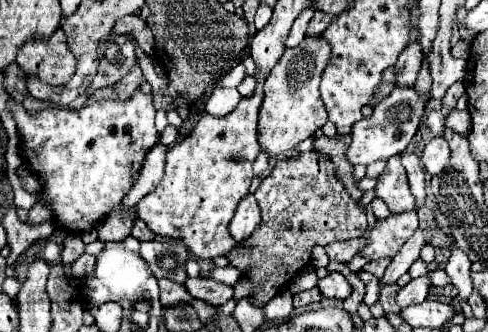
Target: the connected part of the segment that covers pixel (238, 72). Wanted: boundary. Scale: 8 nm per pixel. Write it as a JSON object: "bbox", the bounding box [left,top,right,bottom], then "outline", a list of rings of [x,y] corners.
{"bbox":[215,64,245,88],"outline":[[[237,64],[231,72],[227,72],[223,78],[219,78],[219,80],[215,82],[215,86],[217,86],[217,88],[229,88],[229,86],[235,88],[243,78],[245,78],[245,68],[243,68],[243,64]]]}

